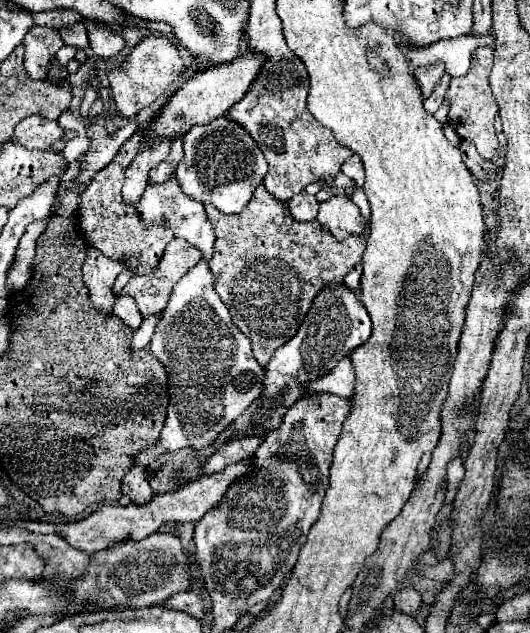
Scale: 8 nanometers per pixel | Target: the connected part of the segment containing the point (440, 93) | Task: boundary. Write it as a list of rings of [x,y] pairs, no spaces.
[[[444,74],[444,76],[440,78],[440,82],[438,82],[436,88],[434,88],[434,92],[424,100],[424,108],[426,108],[426,112],[432,112],[432,114],[434,114],[434,112],[440,108],[440,104],[444,102],[446,90],[448,90],[448,86],[450,86],[450,80],[452,80],[450,74]]]

